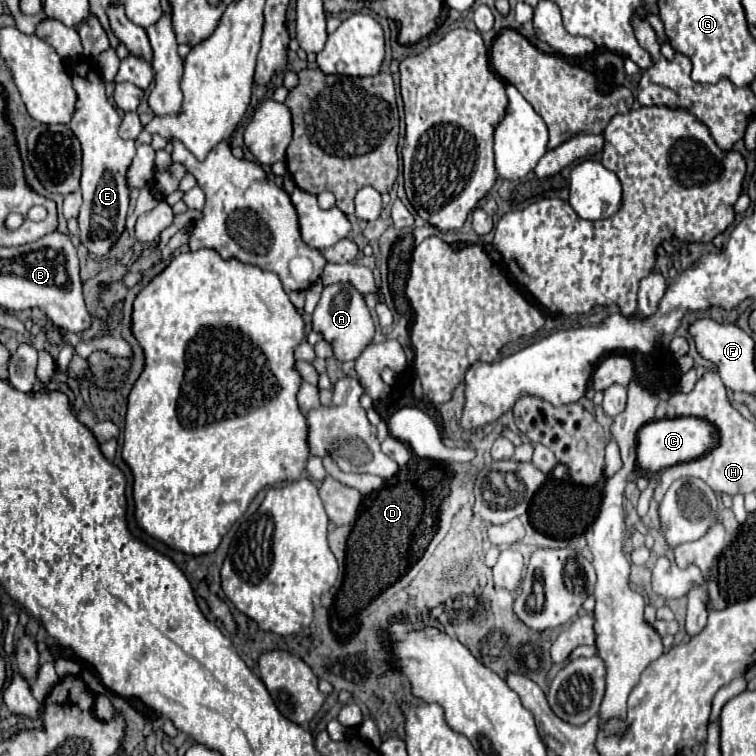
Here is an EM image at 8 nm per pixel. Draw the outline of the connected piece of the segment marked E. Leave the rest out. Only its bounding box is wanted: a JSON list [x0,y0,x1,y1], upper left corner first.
[69,62,137,258]

